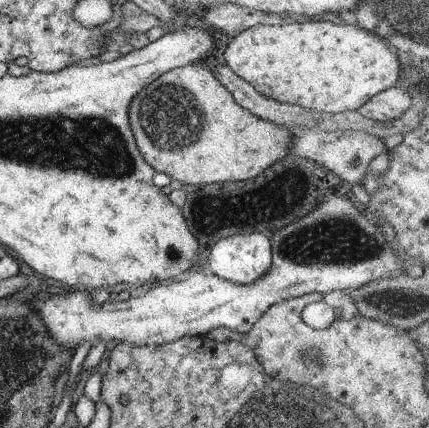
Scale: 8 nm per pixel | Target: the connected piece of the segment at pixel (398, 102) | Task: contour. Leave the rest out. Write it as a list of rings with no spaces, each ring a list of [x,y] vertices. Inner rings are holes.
[[[394,86],[370,97],[360,108],[357,108],[357,112],[368,120],[386,122],[398,118],[411,105],[410,95],[400,87]]]

